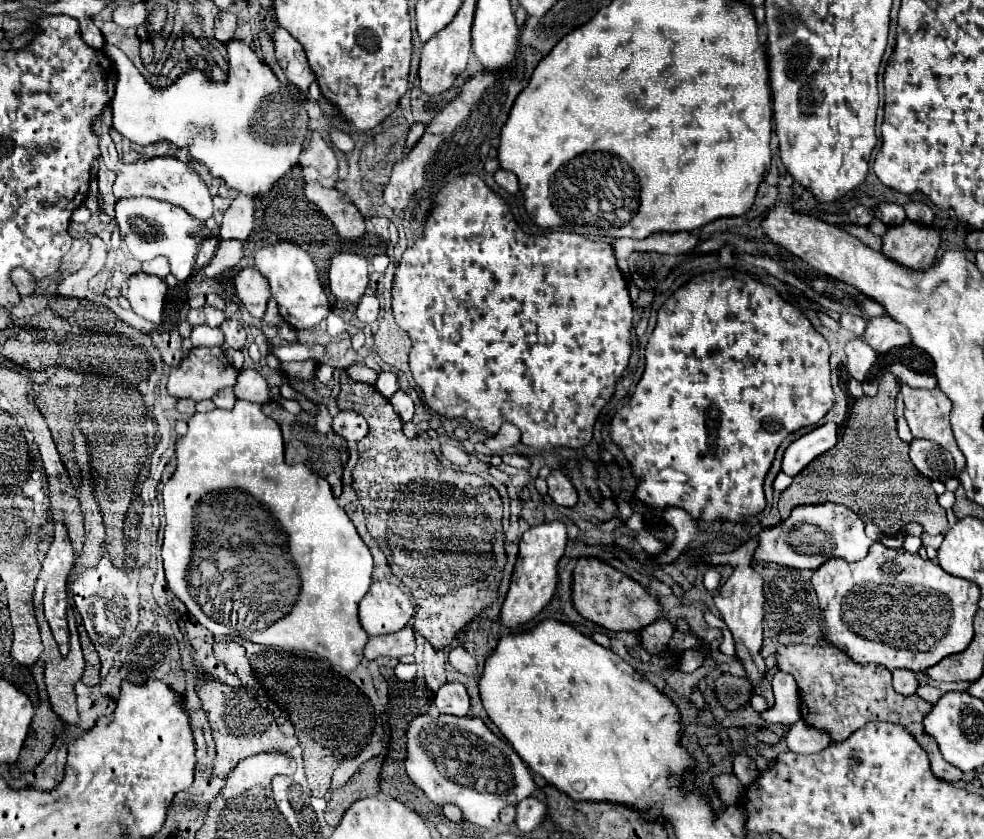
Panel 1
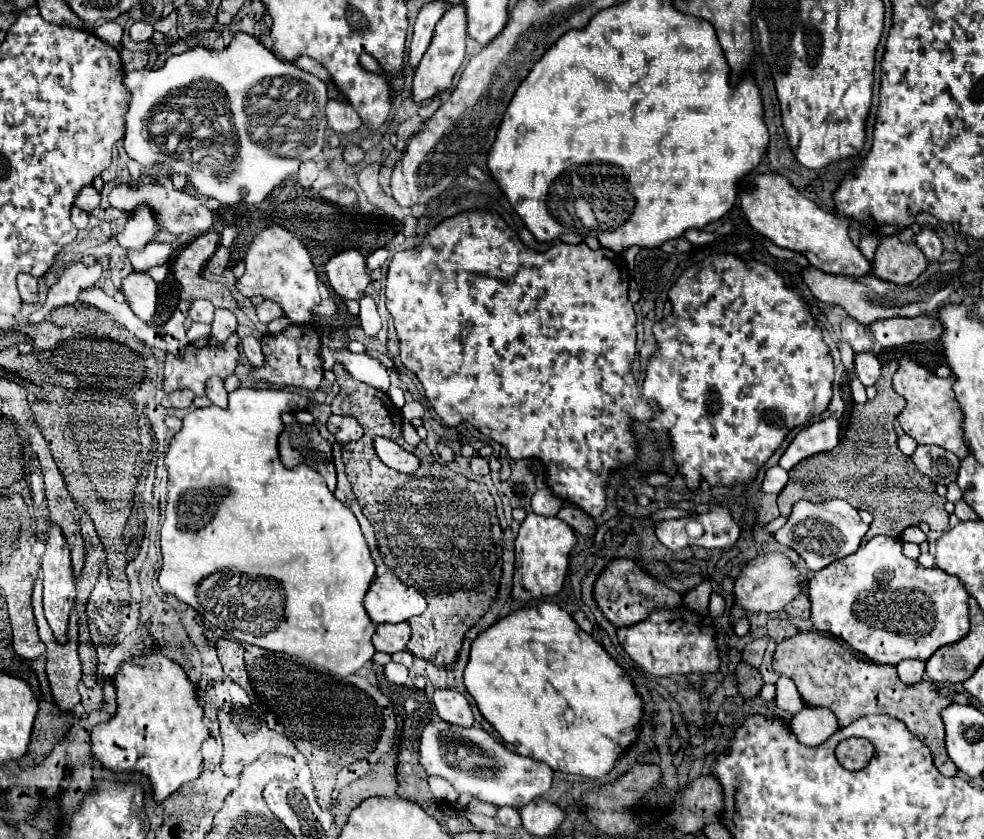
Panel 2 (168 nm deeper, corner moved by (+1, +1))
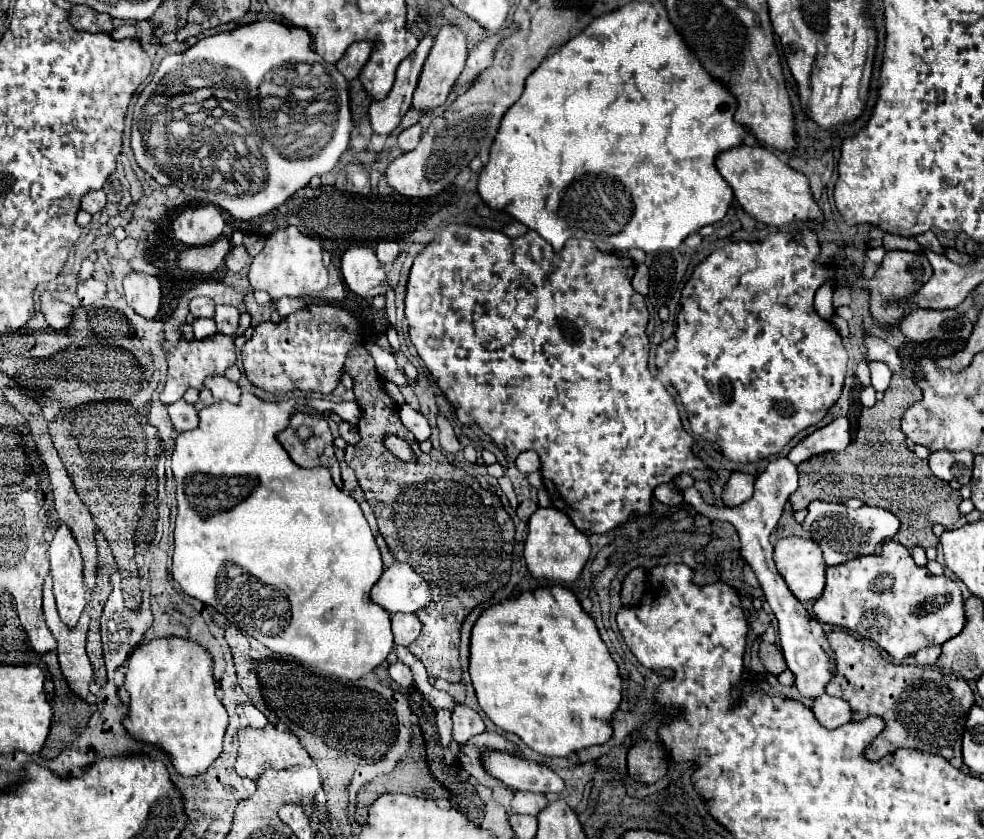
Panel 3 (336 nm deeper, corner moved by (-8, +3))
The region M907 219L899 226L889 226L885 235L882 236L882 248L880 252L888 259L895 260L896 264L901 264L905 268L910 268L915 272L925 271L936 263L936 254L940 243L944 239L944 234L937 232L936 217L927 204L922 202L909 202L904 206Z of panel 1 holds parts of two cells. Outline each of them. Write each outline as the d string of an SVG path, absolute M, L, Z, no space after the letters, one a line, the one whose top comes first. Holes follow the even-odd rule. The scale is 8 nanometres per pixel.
M909 202L904 206L907 219L911 220L911 222L917 222L917 224L921 224L923 226L935 226L936 225L936 217L934 212L927 204L922 202Z
M906 220L899 226L889 226L885 235L882 236L882 248L880 252L888 259L895 260L896 264L901 264L905 268L910 268L915 272L925 271L936 263L936 254L940 243L944 239L944 234L937 232L938 226L923 226L917 222Z

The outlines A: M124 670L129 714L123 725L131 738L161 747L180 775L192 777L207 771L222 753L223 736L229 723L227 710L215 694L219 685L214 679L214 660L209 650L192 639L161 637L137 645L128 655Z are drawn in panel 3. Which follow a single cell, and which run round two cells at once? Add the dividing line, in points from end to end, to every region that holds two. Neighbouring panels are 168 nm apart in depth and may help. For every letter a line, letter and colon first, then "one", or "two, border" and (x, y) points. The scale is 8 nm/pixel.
A: one

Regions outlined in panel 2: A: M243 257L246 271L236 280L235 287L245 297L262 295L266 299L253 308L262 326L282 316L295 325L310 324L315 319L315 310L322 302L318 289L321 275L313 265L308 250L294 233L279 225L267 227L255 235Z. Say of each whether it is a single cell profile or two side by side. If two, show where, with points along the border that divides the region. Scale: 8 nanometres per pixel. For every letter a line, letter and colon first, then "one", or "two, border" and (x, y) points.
A: two, border (266, 300), (272, 300), (284, 315)

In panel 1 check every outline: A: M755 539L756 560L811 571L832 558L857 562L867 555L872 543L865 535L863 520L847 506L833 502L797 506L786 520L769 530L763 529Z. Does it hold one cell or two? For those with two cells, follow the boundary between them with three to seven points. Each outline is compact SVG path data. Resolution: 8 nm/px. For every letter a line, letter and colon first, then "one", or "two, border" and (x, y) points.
A: one

